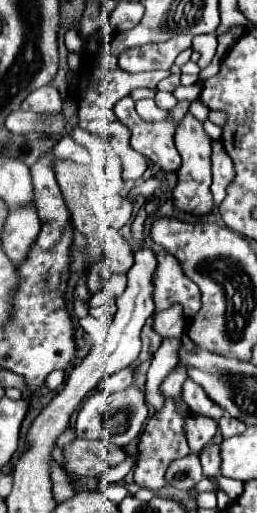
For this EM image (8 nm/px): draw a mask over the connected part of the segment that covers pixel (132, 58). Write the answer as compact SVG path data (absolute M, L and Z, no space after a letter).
M174 36L164 44L146 44L140 48L128 48L118 56L118 66L126 72L170 70L176 56L192 46L194 36Z

